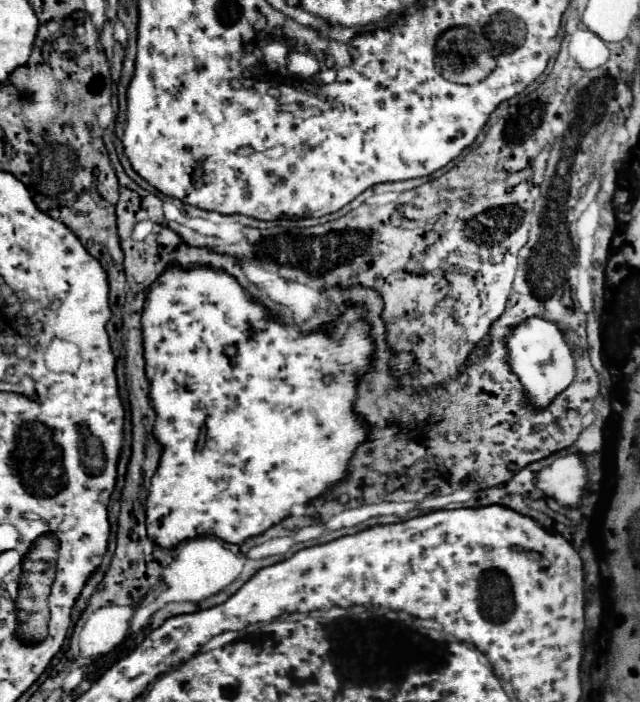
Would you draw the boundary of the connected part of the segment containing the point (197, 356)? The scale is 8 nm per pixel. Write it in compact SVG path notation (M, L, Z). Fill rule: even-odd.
M178 265L168 267L160 279L152 285L144 313L142 313L142 333L144 333L144 359L146 359L146 375L150 379L150 399L156 411L156 425L154 435L164 445L164 453L158 465L156 475L152 477L148 501L146 501L146 527L148 535L164 549L176 547L184 539L200 537L200 535L214 535L228 543L242 543L248 537L262 535L268 527L276 525L288 515L288 509L294 503L308 503L310 499L322 495L328 487L336 481L344 479L348 459L352 451L366 441L366 427L364 423L352 413L352 403L356 399L356 377L368 369L370 363L370 337L368 325L362 321L362 311L356 307L348 307L340 323L348 323L348 329L340 337L330 337L326 333L300 333L296 339L288 335L288 329L268 317L268 311L252 301L246 291L236 283L234 277L228 273L220 273L208 267L198 267L192 271L184 271ZM330 373L334 381L330 385L322 383L322 375Z

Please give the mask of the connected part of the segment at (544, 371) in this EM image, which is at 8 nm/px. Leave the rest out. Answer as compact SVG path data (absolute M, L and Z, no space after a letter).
M538 317L526 319L510 333L508 351L510 351L510 367L518 375L535 409L548 407L556 395L574 381L574 359L570 347L566 345L562 331L550 321Z

